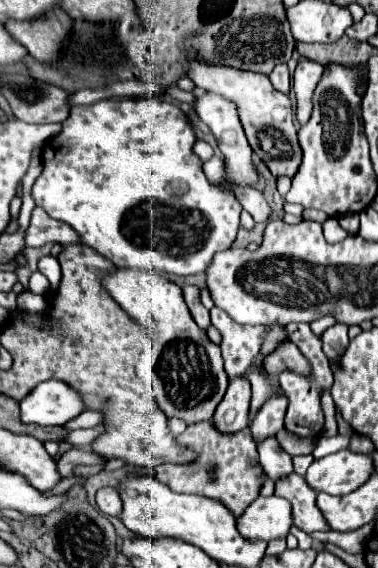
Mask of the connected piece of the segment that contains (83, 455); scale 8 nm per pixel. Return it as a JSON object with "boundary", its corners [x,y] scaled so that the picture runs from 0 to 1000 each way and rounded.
{"boundary":[[[188,789],[183,796],[172,796],[172,799],[156,806],[151,820],[156,820],[156,835],[161,835],[167,842],[177,842],[177,838],[193,831],[198,820],[209,820],[209,817],[262,817],[262,813],[267,813],[267,806],[262,806],[251,796]]]}

